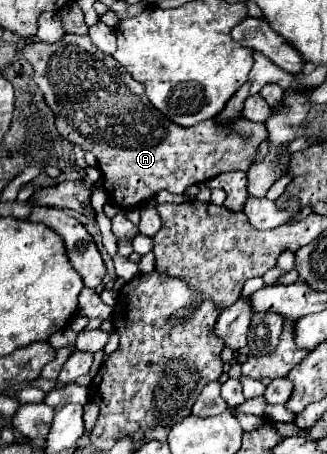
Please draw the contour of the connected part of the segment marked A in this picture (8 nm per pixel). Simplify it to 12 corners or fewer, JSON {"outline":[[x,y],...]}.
{"outline":[[90,36],[22,46],[58,132],[132,208],[248,170],[266,128],[182,128]]}

